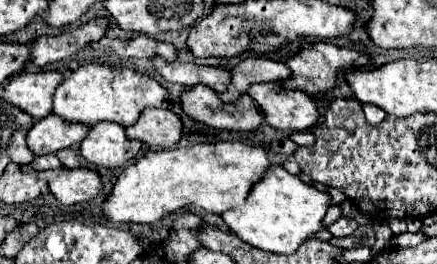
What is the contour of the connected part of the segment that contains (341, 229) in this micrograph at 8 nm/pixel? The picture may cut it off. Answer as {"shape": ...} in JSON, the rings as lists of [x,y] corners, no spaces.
{"shape":[[[340,217],[334,225],[328,227],[328,231],[330,231],[334,237],[346,237],[346,235],[352,235],[356,229],[358,229],[358,223],[356,223],[352,217]]]}

